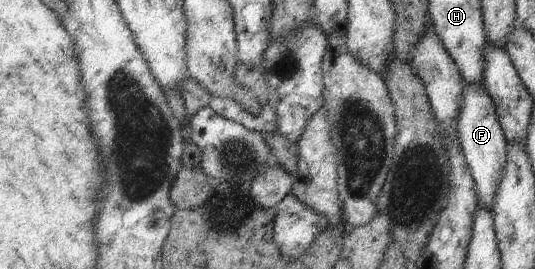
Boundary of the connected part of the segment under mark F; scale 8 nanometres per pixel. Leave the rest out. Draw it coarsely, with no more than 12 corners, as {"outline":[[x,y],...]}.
{"outline":[[466,85],[459,133],[492,208],[509,142],[482,85]]}

